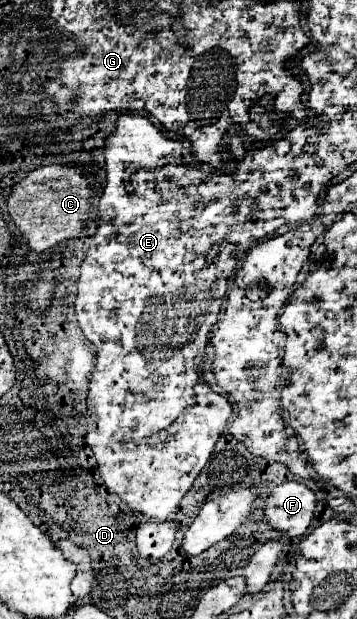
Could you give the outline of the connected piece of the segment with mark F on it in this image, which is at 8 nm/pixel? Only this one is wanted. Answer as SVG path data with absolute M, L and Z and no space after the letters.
M283 482L273 488L263 504L269 528L289 538L299 538L309 528L315 510L315 494L301 482Z

